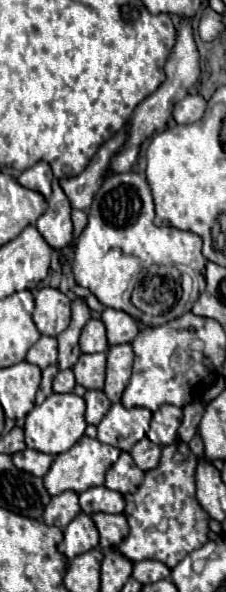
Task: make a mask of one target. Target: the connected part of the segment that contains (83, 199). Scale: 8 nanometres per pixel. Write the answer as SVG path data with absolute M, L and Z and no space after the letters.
M120 131L120 135L112 137L108 143L104 143L104 147L100 147L100 151L92 157L92 161L80 175L60 179L60 187L70 199L72 209L82 209L82 211L90 209L94 193L100 189L106 177L104 171L108 169L108 159L122 147L122 143L124 143L124 131Z

